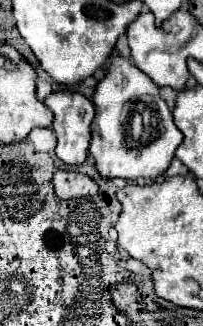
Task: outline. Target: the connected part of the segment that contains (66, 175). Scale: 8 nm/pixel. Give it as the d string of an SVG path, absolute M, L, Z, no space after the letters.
M55 171L53 175L55 195L59 199L73 199L73 197L91 197L97 193L97 183L79 171Z

